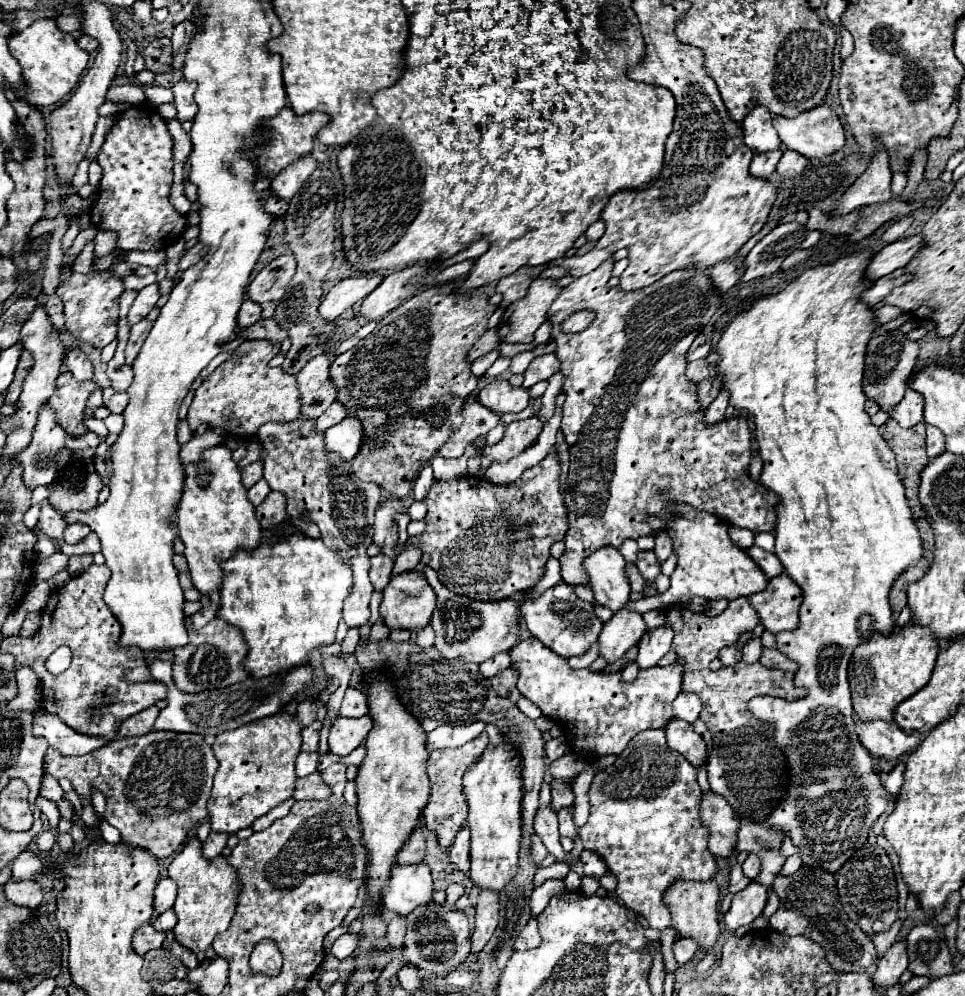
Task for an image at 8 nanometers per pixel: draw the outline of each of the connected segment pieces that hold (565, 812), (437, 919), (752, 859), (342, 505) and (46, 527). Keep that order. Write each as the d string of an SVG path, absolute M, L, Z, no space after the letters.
M572 806L562 808L558 816L560 816L560 836L568 836L568 838L578 836L578 828L574 826L574 820L572 820Z
M428 902L420 908L416 908L408 916L408 932L404 938L404 956L406 962L416 964L420 970L428 974L448 972L456 966L460 966L468 954L470 954L470 922L468 916L456 908L440 906L434 902Z
M750 854L746 858L746 862L742 864L742 870L744 870L746 878L750 878L750 880L756 880L756 876L760 874L760 868L762 868L762 864L760 864L760 858L756 854Z
M300 416L298 420L292 420L292 422L284 422L284 424L278 424L278 422L268 422L268 424L262 424L258 428L258 440L260 444L264 446L264 480L270 484L272 490L278 490L282 492L286 498L288 498L288 516L290 518L302 518L306 516L308 520L316 522L320 532L322 532L322 540L324 544L328 544L330 548L338 550L346 560L348 564L352 566L352 572L354 572L354 584L352 584L352 590L344 602L344 620L348 626L364 626L370 618L370 594L372 594L372 582L368 578L368 570L370 570L370 558L366 554L366 548L372 544L372 524L374 524L374 512L376 512L376 506L380 504L380 496L382 496L382 490L380 486L376 484L368 484L368 482L362 482L354 476L352 472L352 466L348 460L344 460L340 454L332 454L332 452L324 452L324 432L318 432L316 430L316 420L312 418L306 418L306 416Z
M42 502L42 514L38 520L38 530L42 534L50 536L52 540L60 540L64 528L66 528L66 522L64 522L62 514L58 510L54 510L48 502Z

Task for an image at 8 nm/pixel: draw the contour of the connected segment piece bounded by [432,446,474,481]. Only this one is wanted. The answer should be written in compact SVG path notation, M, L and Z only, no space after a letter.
M468 446L466 454L462 458L446 459L442 458L442 456L436 456L432 460L434 476L438 480L443 481L465 477L467 475L467 463L470 456L474 456L474 448L472 446Z

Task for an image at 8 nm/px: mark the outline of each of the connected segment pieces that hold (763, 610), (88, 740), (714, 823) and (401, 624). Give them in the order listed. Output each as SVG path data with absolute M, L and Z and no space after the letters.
M782 572L768 582L768 588L750 596L750 604L756 608L764 628L772 634L794 630L798 626L798 608L802 604L800 586Z
M44 710L34 714L34 732L36 736L46 738L46 742L60 750L64 756L82 756L110 742L108 738L100 736L84 736L74 728L68 728L56 714Z
M706 792L704 802L700 804L700 814L704 820L704 826L710 830L710 842L708 848L716 860L726 860L736 852L736 834L740 828L740 820L734 818L734 810L730 804L714 794Z
M414 568L392 576L384 588L384 600L380 614L388 628L406 628L418 632L430 622L436 608L436 594L432 586L424 580L422 568Z

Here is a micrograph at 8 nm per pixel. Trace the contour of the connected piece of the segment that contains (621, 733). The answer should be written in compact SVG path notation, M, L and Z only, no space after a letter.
M528 638L518 642L512 650L512 666L518 670L520 678L516 688L528 700L532 700L544 716L554 718L564 730L568 730L572 746L576 754L582 756L606 756L614 754L620 756L626 744L638 734L648 728L664 728L670 720L674 720L672 702L682 692L682 662L676 660L674 664L660 668L652 666L640 670L632 682L624 682L620 672L592 672L572 670L568 660L540 644L536 638Z

